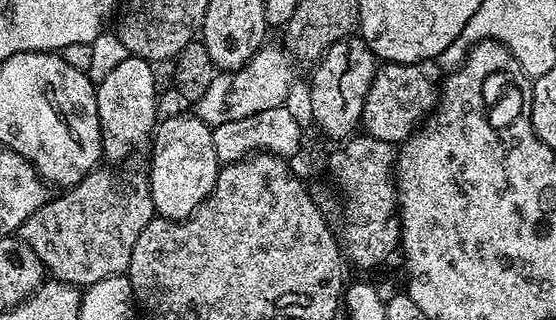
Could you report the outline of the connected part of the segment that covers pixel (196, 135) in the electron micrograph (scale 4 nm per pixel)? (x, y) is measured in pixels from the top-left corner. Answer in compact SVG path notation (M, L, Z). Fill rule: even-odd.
M178 114L175 118L163 117L159 121L154 136L152 139L152 151L154 150L154 155L150 158L150 166L148 165L148 177L150 179L150 195L152 196L152 204L154 205L154 212L157 217L167 218L170 222L183 222L188 216L192 216L192 212L196 212L196 208L200 208L200 204L206 198L210 197L211 192L214 190L214 185L218 179L218 172L220 169L220 163L218 157L216 156L216 147L212 144L212 129L207 126L205 122L202 122L196 116L191 116L190 118L186 114Z

